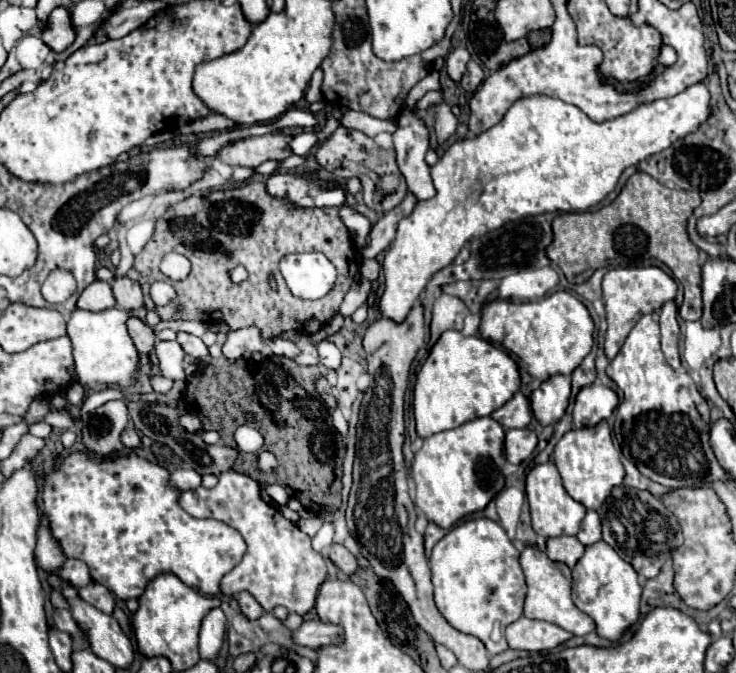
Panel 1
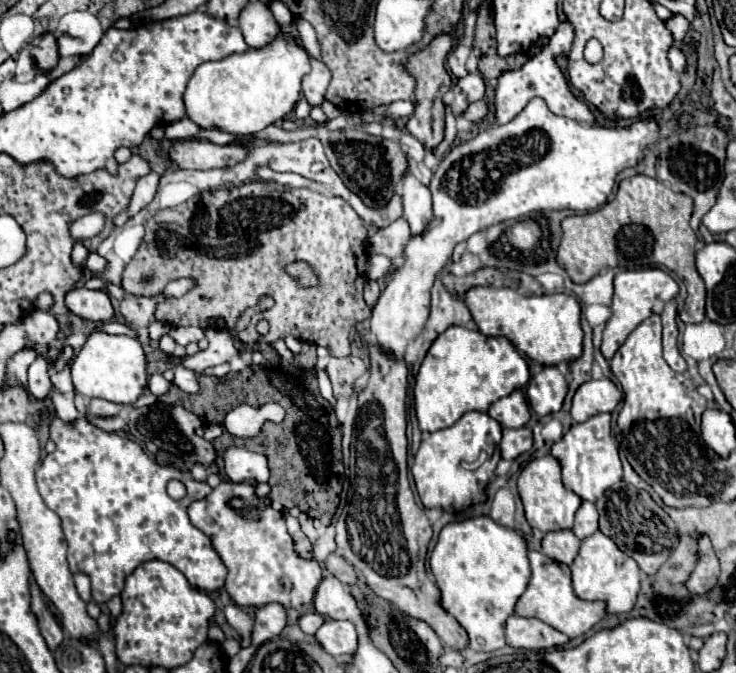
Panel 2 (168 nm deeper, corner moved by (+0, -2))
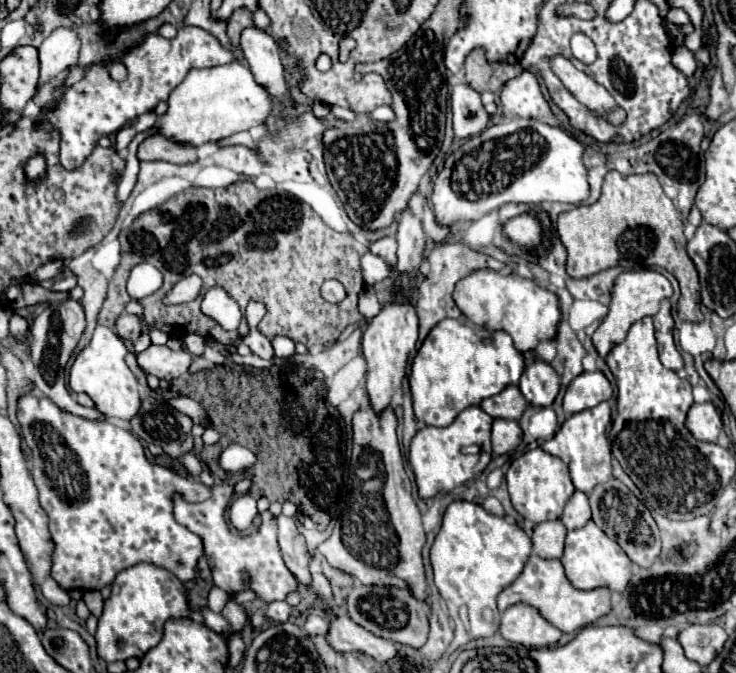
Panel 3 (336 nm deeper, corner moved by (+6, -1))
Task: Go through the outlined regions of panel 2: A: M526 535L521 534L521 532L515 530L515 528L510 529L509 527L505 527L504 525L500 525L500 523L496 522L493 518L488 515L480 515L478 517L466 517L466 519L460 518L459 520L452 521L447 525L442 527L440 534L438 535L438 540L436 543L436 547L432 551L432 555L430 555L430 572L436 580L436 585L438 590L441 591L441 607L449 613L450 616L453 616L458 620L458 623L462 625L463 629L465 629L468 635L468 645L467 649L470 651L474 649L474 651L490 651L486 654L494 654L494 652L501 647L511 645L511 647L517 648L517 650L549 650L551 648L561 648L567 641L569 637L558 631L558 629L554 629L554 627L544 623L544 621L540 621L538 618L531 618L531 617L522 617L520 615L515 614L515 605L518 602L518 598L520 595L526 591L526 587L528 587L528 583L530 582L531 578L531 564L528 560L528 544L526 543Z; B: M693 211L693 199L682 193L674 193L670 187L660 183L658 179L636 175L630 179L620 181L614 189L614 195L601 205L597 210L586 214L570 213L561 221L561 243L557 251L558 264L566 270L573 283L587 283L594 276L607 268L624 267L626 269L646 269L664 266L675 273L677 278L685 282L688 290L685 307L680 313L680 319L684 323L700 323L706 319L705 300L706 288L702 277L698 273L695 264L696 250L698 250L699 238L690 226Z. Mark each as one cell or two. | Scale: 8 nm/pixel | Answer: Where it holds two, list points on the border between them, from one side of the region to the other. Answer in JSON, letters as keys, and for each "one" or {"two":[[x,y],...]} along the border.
{"A":{"two":[[514,614],[505,621],[504,640],[506,643]]},"B":"one"}

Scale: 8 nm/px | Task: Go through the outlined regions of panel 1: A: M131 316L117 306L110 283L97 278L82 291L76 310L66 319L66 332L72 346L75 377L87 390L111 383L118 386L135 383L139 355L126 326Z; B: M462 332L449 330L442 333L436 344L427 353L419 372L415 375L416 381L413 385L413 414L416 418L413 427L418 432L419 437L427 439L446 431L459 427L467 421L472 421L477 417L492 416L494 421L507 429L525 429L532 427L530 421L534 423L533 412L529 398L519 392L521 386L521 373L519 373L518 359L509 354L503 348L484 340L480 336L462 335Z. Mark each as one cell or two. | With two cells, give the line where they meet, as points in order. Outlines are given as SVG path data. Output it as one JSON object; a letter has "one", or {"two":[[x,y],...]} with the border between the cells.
{"A":{"two":[[116,306],[96,311],[77,308]]},"B":{"two":[[518,392],[504,403],[491,415]]}}

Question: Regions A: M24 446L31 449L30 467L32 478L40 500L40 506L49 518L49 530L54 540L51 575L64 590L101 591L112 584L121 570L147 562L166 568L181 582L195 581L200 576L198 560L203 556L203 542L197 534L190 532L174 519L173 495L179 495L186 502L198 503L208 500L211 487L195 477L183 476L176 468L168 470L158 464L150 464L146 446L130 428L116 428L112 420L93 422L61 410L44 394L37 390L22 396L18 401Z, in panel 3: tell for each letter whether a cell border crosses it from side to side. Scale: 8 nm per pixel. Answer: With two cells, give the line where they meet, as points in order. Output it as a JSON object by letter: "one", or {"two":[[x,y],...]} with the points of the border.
{"A":"one"}

